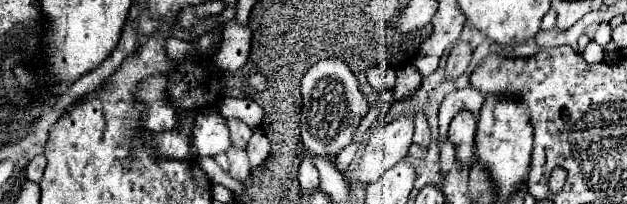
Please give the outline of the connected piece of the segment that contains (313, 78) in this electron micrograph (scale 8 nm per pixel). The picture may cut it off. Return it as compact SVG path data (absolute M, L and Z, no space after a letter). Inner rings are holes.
M326 58L316 62L302 76L302 112L300 112L300 130L306 150L316 156L328 156L340 152L352 142L352 134L360 120L368 112L368 102L358 88L358 80L352 70L340 58Z

